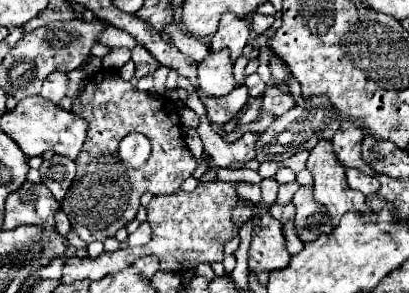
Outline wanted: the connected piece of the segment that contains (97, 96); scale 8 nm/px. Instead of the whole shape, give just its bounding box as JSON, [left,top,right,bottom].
[61,71,197,243]

